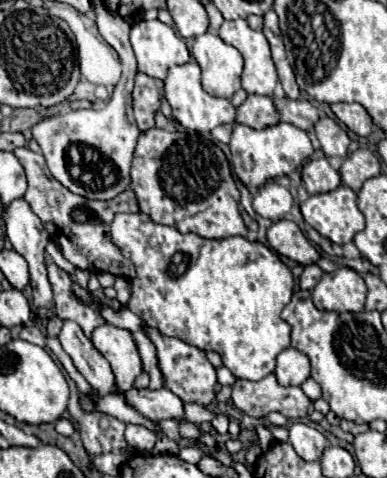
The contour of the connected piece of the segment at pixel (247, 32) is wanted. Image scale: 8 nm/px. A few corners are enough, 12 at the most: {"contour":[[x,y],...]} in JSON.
{"contour":[[246,19],[224,21],[220,37],[244,57],[242,89],[272,95],[278,73],[264,33]]}

